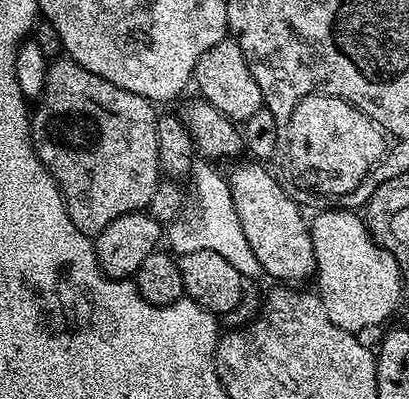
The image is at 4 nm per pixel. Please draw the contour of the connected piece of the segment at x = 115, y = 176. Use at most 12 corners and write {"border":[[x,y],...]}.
{"border":[[62,56],[30,142],[93,236],[160,181],[155,103]]}

